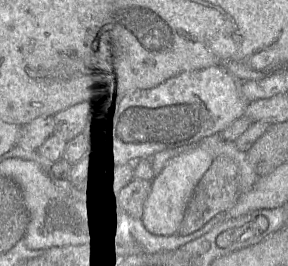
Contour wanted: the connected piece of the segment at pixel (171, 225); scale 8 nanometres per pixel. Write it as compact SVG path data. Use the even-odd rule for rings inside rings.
M199 145L171 158L163 170L151 181L151 192L144 204L142 221L152 234L177 234L186 207L194 190L212 164L213 156Z

